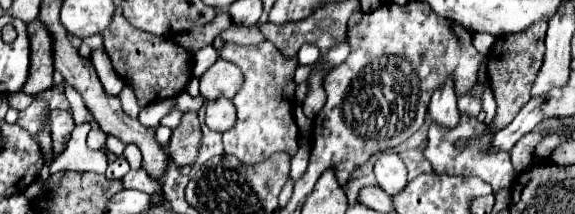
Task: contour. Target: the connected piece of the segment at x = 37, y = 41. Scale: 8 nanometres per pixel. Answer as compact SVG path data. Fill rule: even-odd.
M38 18L28 24L28 38L30 38L30 78L26 80L22 92L36 96L44 90L54 88L54 80L52 80L54 64L52 64L52 50L50 50L52 38Z

